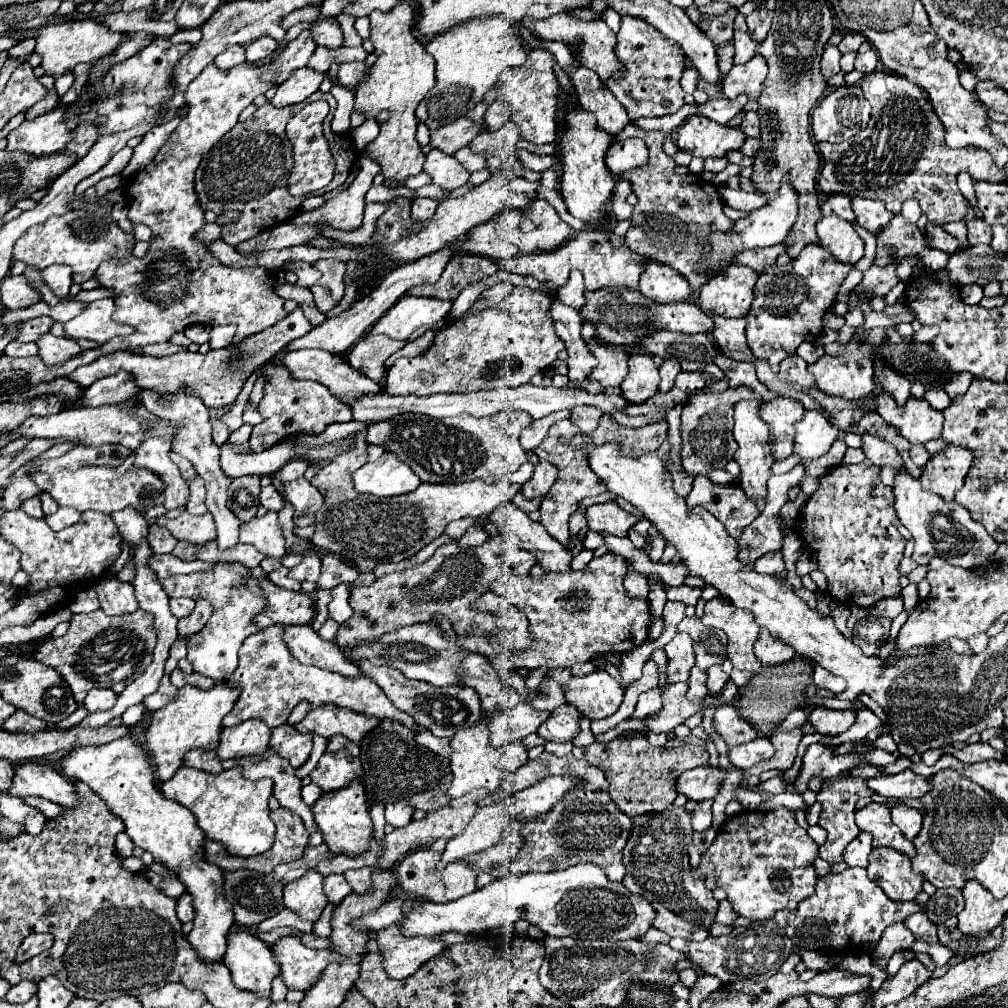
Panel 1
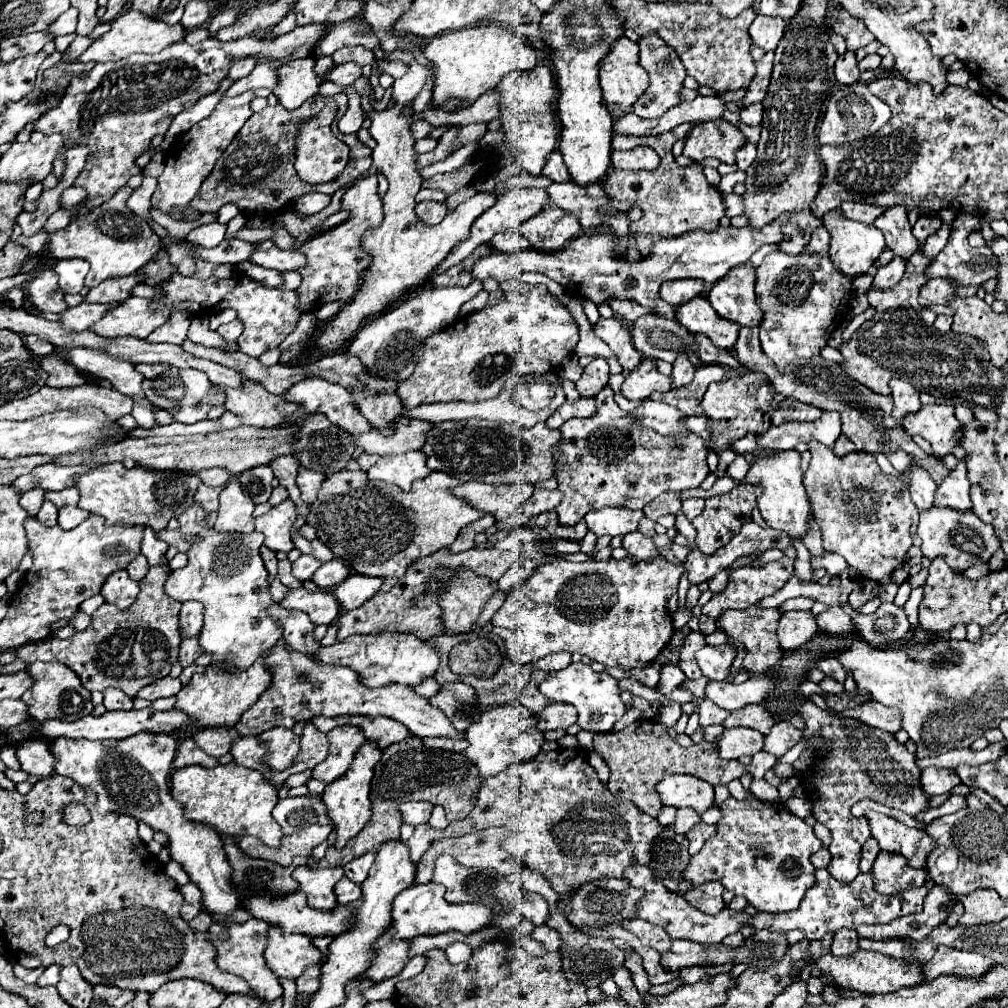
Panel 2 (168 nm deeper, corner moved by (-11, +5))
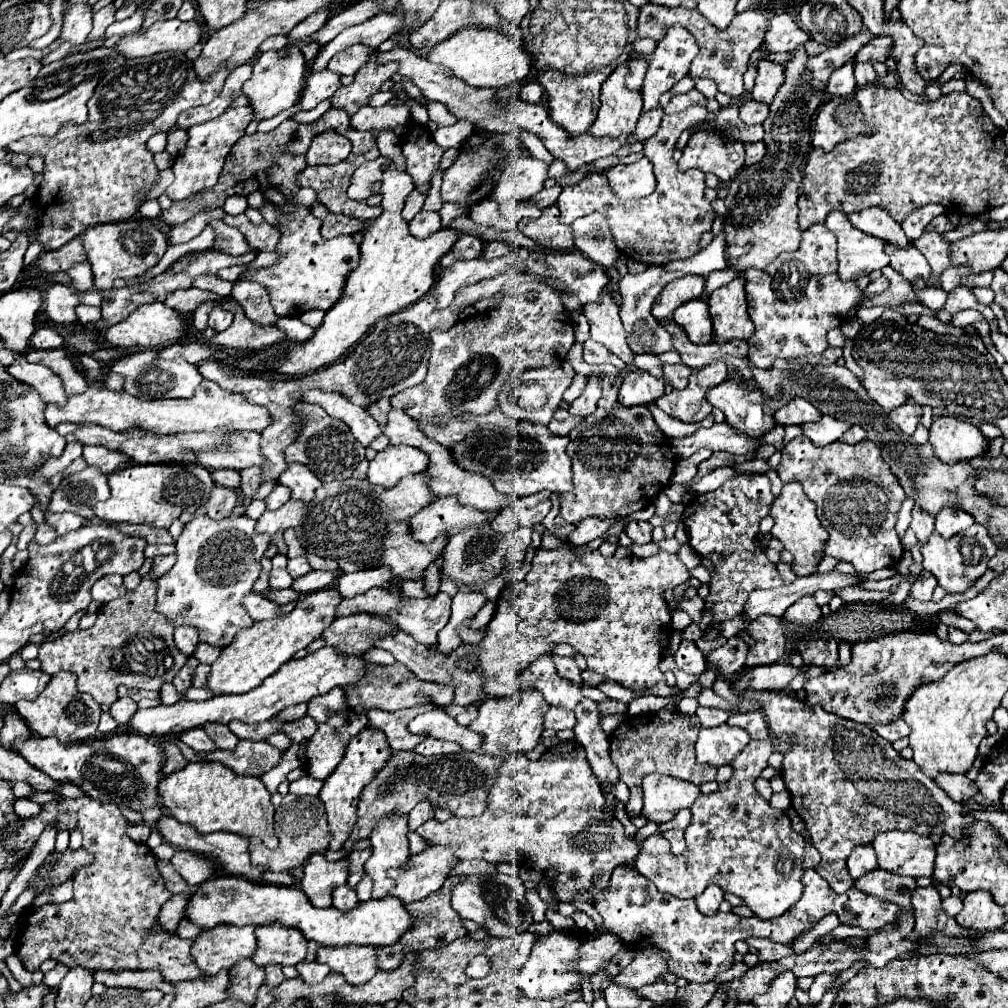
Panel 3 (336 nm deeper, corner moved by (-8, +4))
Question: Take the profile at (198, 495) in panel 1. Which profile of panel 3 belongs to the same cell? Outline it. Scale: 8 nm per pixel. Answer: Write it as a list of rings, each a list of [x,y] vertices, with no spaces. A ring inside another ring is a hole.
[[[216,487],[216,489],[212,489],[212,497],[206,501],[202,511],[210,519],[224,519],[232,513],[232,507],[236,507],[236,503],[238,503],[236,491],[228,489],[228,487]]]

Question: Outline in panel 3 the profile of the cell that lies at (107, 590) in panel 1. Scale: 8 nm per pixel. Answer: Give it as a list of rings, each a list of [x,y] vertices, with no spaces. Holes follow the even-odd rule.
[[[106,575],[104,579],[98,579],[92,585],[92,599],[98,603],[108,603],[114,601],[118,597],[124,597],[126,587],[122,585],[122,577],[120,575]]]

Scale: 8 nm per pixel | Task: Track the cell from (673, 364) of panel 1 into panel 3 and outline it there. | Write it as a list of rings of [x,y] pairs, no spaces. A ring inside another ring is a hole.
[[[674,363],[674,365],[664,365],[664,381],[672,385],[674,389],[684,389],[688,385],[692,369],[686,367],[684,363]]]

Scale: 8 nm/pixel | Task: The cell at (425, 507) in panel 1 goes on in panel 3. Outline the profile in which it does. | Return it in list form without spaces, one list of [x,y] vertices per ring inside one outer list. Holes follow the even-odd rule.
[[[424,473],[408,475],[400,479],[396,487],[388,489],[388,495],[386,491],[382,493],[380,487],[358,479],[324,483],[318,487],[312,503],[290,499],[280,509],[266,511],[256,521],[256,533],[274,535],[278,529],[294,529],[306,553],[334,559],[342,573],[386,565],[396,577],[422,579],[424,569],[442,555],[448,543],[446,537],[438,537],[432,543],[420,543],[412,539],[408,531],[410,517],[432,501],[432,491],[426,481],[428,477]]]

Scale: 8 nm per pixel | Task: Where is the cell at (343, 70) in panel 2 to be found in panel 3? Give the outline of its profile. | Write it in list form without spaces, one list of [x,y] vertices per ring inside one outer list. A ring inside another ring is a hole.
[[[320,71],[320,73],[312,73],[306,79],[302,97],[298,99],[298,105],[302,107],[302,111],[314,109],[320,101],[330,99],[334,95],[334,91],[340,87],[340,75],[332,73],[332,71]]]

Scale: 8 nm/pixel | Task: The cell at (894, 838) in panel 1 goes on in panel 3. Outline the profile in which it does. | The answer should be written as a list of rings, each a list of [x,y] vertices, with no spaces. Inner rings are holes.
[[[886,831],[872,841],[878,867],[896,875],[932,877],[936,845],[930,837],[912,831]]]

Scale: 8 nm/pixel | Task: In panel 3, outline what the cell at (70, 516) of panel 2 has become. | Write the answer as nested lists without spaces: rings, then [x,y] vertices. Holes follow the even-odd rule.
[[[46,511],[44,515],[44,521],[56,529],[58,535],[66,535],[68,531],[74,531],[74,529],[80,529],[84,519],[74,515],[74,513],[50,513]]]

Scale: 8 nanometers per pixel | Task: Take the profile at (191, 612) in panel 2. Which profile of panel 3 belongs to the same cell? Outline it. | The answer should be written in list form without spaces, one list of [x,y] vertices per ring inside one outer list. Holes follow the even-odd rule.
[[[176,627],[174,643],[184,655],[192,655],[198,645],[198,633],[194,627]]]

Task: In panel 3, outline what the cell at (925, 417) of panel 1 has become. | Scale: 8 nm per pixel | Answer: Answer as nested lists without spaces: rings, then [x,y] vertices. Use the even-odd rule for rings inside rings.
[[[956,417],[934,419],[930,429],[930,443],[936,457],[950,465],[988,453],[988,441],[980,429]]]

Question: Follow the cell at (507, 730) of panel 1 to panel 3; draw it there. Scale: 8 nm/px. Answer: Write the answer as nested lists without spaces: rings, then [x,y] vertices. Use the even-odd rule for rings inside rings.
[[[550,707],[548,713],[544,715],[544,727],[546,729],[560,731],[560,729],[574,729],[574,725],[576,725],[576,717],[572,711],[566,711],[560,707]]]

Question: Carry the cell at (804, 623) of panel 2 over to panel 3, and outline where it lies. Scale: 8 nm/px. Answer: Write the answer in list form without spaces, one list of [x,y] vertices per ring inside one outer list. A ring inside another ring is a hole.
[[[804,597],[804,599],[798,599],[792,607],[788,607],[782,619],[794,627],[806,627],[816,623],[820,617],[822,617],[822,611],[814,601],[814,597]]]

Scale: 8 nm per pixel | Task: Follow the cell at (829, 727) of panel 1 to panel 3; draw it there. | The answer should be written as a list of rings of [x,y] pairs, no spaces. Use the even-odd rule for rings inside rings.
[[[898,719],[898,721],[890,723],[890,725],[874,725],[874,731],[878,731],[890,743],[894,743],[900,737],[908,737],[910,735],[910,727],[902,719]]]

